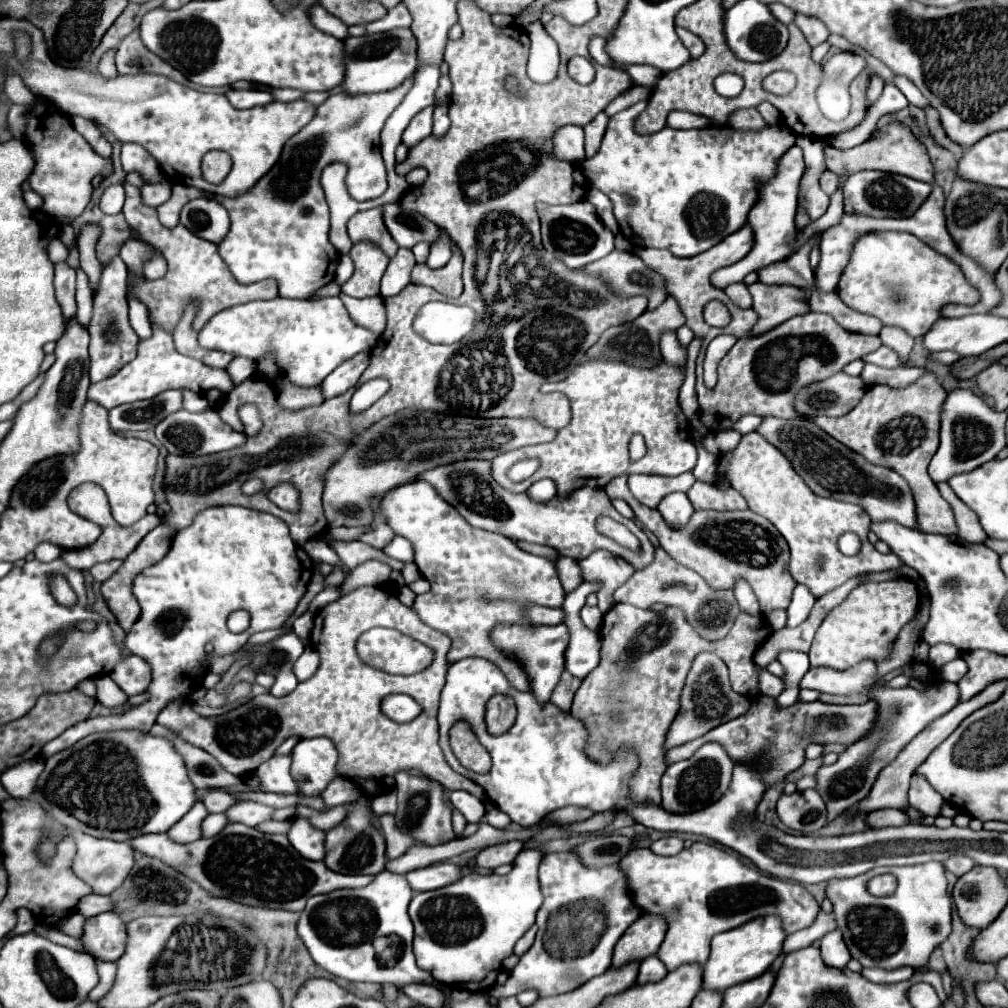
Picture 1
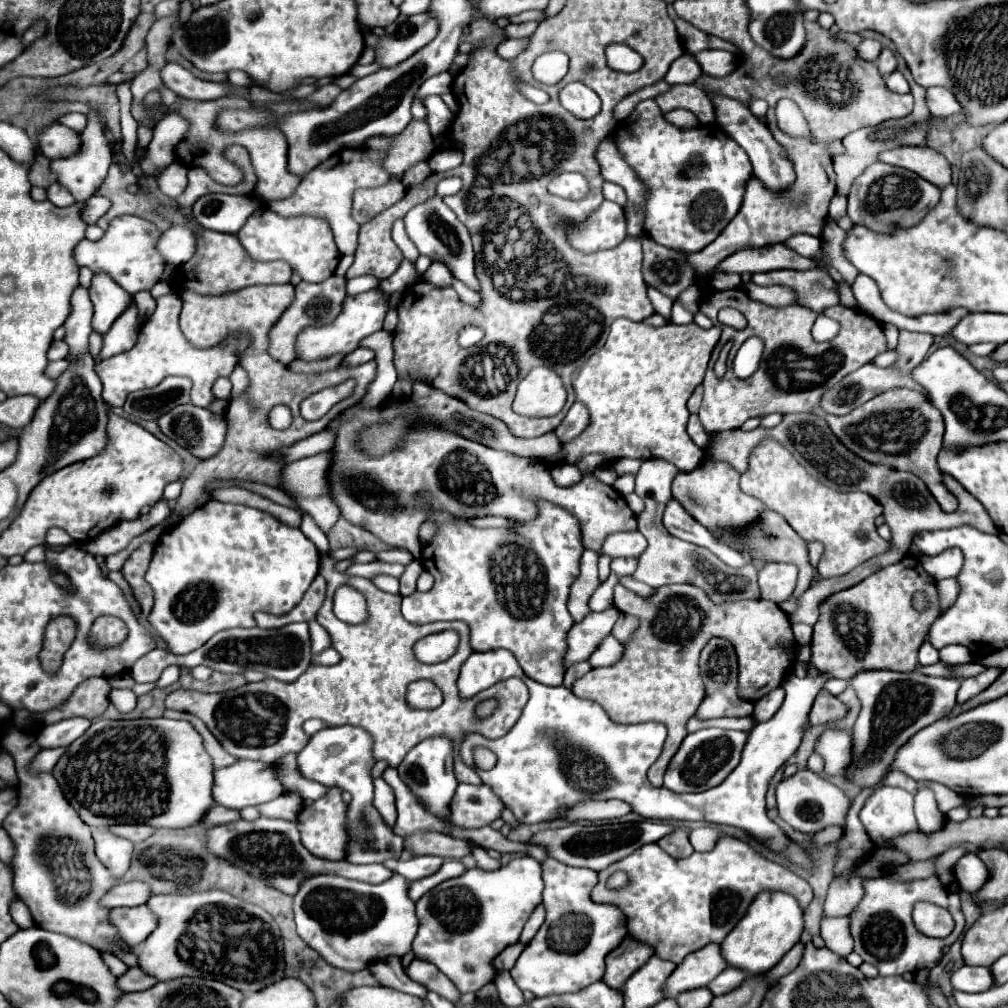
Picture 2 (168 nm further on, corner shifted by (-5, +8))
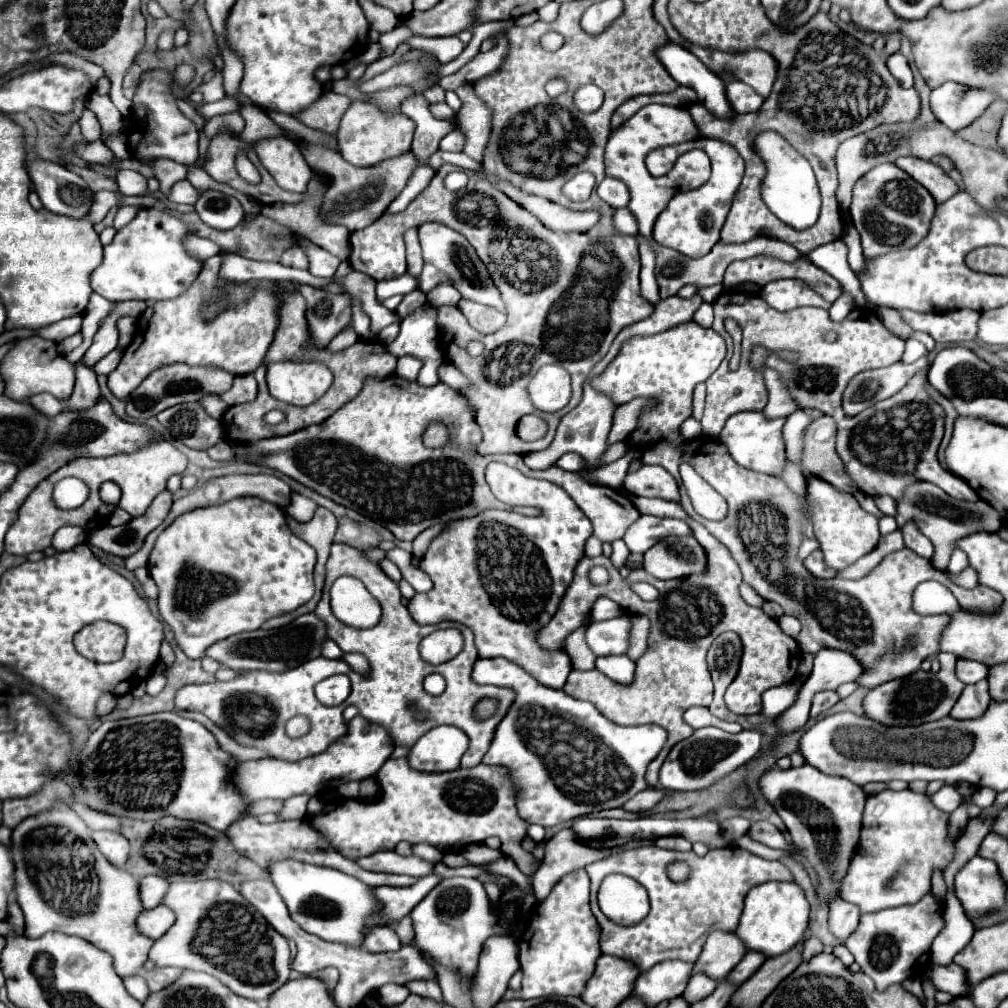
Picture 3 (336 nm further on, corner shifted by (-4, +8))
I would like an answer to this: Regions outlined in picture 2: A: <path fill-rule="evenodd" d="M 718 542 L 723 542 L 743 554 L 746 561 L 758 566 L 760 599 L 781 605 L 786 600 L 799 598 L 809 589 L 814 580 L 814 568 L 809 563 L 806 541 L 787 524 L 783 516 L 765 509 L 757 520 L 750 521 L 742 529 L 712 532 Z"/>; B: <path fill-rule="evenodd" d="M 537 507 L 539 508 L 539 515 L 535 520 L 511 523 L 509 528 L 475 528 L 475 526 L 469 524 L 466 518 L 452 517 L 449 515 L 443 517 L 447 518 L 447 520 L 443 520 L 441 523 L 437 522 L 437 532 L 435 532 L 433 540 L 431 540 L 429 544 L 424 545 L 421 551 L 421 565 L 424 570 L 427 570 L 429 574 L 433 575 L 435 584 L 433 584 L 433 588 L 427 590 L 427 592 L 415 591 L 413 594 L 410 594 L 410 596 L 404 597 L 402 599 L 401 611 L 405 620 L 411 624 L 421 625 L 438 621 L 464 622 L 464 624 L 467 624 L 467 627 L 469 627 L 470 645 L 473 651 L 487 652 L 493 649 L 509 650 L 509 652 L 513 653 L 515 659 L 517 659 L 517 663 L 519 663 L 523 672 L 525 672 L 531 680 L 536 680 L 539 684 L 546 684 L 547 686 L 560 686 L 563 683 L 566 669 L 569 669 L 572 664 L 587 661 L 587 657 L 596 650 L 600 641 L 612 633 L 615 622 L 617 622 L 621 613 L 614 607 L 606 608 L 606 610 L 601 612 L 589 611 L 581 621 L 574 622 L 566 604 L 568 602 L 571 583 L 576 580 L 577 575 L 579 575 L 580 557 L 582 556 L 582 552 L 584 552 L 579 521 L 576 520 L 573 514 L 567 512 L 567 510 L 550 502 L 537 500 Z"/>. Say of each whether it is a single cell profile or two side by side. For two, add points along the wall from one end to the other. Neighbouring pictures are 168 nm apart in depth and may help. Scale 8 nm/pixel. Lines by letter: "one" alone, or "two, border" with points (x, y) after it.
A: two, border (758, 566), (773, 561), (792, 563), (797, 569), (796, 582), (791, 592), (792, 597)
B: two, border (574, 623), (566, 632), (565, 637), (566, 649), (562, 658), (562, 664), (566, 668)

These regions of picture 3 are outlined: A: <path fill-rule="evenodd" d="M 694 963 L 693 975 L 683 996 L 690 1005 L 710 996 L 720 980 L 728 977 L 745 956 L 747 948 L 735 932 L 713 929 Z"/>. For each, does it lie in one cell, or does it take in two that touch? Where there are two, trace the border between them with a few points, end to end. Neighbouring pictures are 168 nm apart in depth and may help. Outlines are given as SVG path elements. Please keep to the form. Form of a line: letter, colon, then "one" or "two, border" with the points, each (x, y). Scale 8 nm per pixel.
A: two, border (693, 973), (700, 970), (704, 971), (717, 982)

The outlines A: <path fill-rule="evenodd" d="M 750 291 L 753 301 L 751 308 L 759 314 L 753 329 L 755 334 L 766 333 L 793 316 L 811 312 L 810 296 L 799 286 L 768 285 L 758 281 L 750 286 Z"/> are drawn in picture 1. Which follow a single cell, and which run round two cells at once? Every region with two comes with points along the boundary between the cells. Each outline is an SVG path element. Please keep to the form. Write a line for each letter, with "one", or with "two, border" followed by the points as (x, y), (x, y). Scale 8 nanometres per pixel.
A: one

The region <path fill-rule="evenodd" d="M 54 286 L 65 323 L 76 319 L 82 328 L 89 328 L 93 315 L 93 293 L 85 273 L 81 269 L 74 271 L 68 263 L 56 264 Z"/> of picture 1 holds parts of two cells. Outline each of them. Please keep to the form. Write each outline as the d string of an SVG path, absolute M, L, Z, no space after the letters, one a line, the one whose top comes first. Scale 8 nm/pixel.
M68 263L55 265L54 286L56 301L61 306L65 323L75 320L77 314L77 275Z
M79 269L76 271L76 275L77 292L75 299L77 302L77 314L75 319L82 328L87 329L93 315L93 293L90 290L88 277L85 273Z

